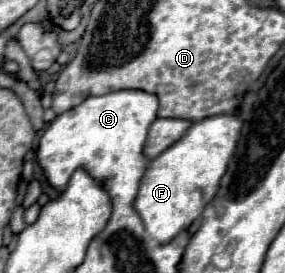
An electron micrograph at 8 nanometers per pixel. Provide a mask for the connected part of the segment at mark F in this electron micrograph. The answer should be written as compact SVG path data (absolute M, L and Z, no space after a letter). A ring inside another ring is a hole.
M232 114L210 116L196 122L178 142L174 142L158 158L150 160L148 170L140 182L134 208L154 240L162 244L170 242L202 214L204 206L214 198L228 160L234 154L240 128L242 120Z

